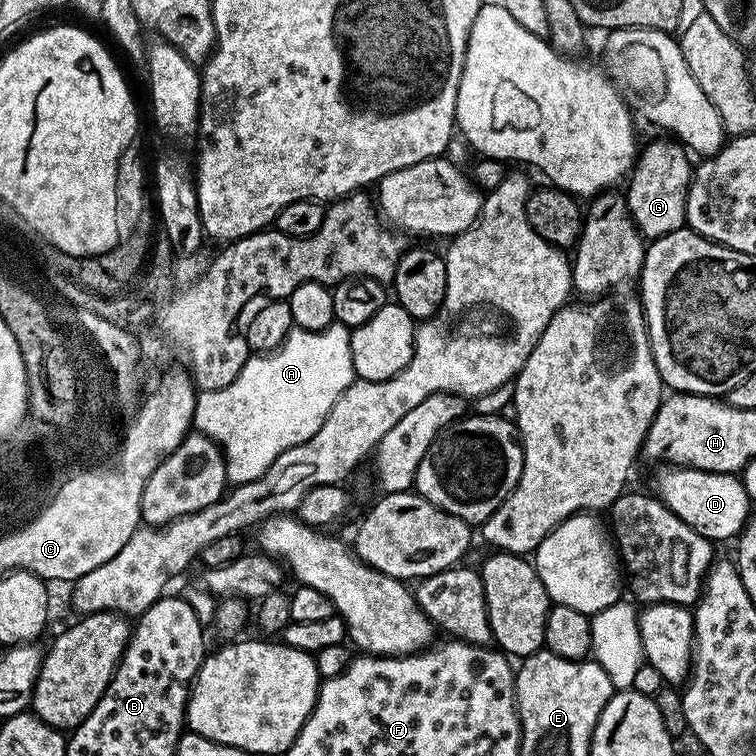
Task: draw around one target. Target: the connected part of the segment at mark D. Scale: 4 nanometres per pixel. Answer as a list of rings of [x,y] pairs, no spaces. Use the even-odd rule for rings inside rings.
[[[661,467],[656,476],[655,495],[686,526],[698,530],[707,540],[735,541],[740,531],[750,519],[748,511],[754,508],[754,501],[744,489],[744,481],[739,475],[727,472],[703,472],[697,468]]]

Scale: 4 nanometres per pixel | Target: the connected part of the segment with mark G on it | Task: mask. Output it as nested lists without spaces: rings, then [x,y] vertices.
[[[672,138],[664,139],[668,140],[652,140],[639,149],[636,163],[626,180],[626,199],[632,221],[641,236],[649,241],[685,227],[686,198],[694,171],[693,161],[688,161],[689,153],[684,145]]]

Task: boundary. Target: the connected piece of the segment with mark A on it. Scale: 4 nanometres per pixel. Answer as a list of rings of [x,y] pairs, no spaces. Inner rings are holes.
[[[333,322],[326,330],[311,332],[293,327],[291,334],[275,352],[249,355],[238,378],[222,390],[200,392],[192,419],[195,431],[208,436],[221,449],[225,460],[227,483],[235,486],[254,482],[286,450],[306,442],[320,429],[334,402],[357,379],[350,354],[352,333],[344,324]]]

